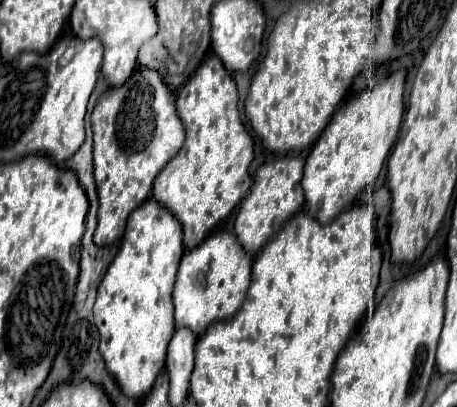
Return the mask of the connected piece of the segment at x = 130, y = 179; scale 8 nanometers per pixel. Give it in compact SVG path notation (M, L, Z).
M139 67L125 85L107 89L93 115L93 157L99 213L95 243L105 247L123 239L129 215L149 197L159 171L179 153L185 141L183 123L175 111L173 91L155 75Z

